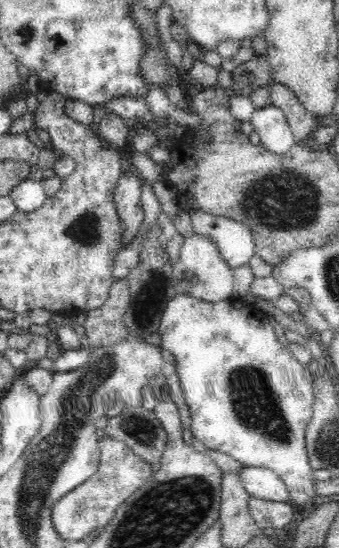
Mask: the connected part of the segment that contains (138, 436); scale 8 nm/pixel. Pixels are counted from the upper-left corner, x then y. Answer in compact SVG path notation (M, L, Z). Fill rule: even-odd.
M124 405L122 413L108 418L104 434L120 440L131 448L135 454L150 464L158 463L163 456L166 448L168 433L164 425L157 420L156 413L153 410L147 410L142 405Z

